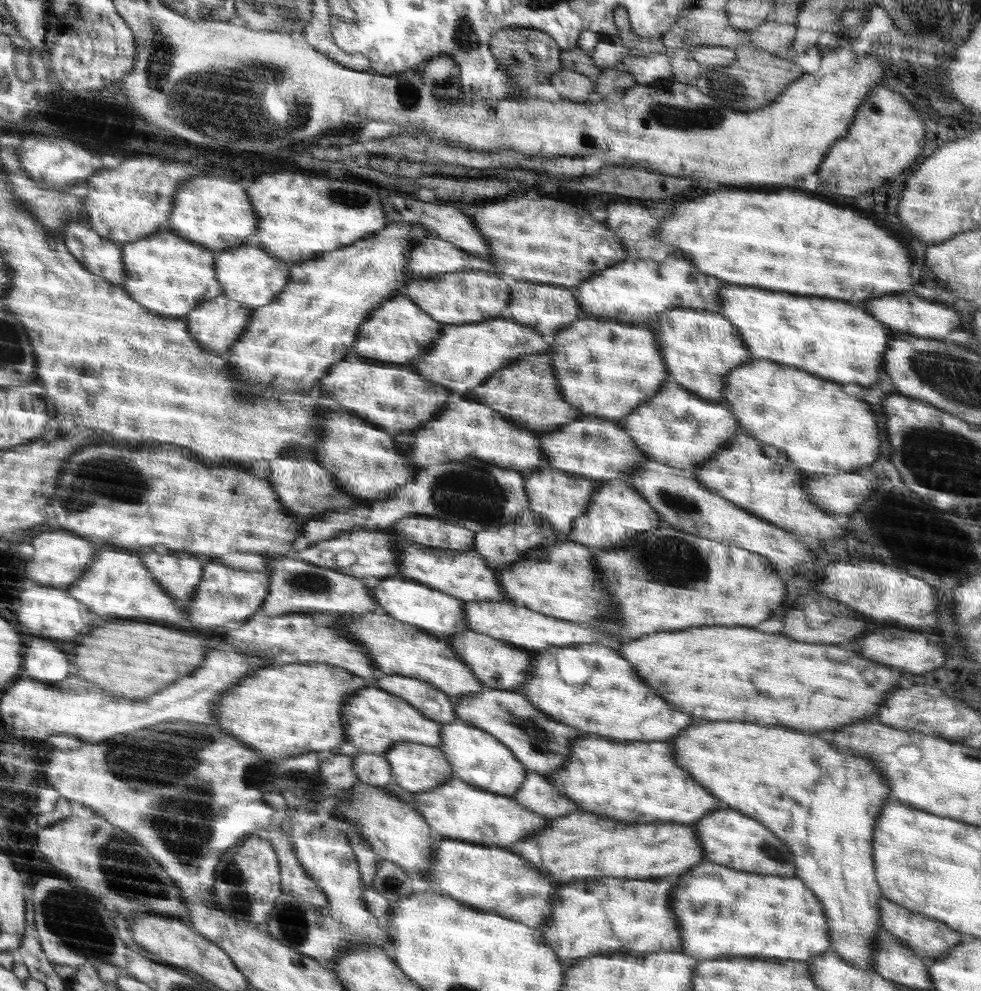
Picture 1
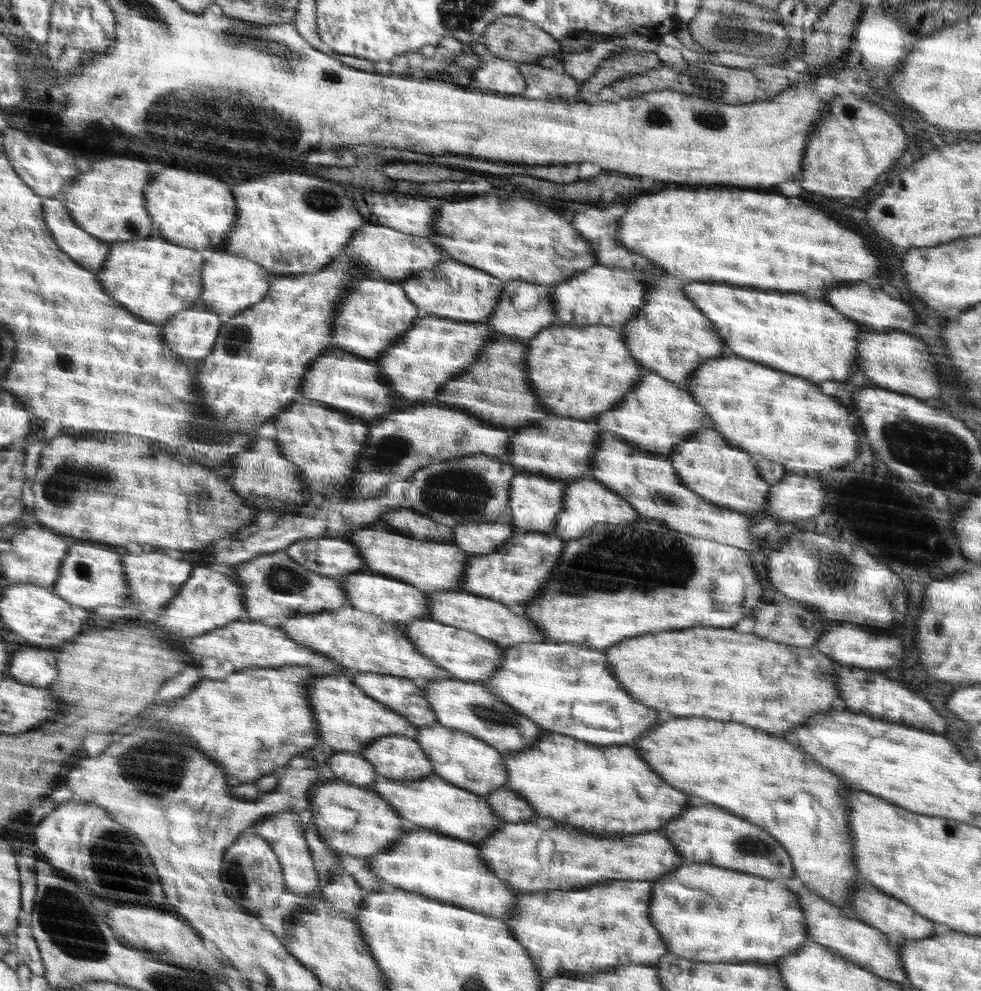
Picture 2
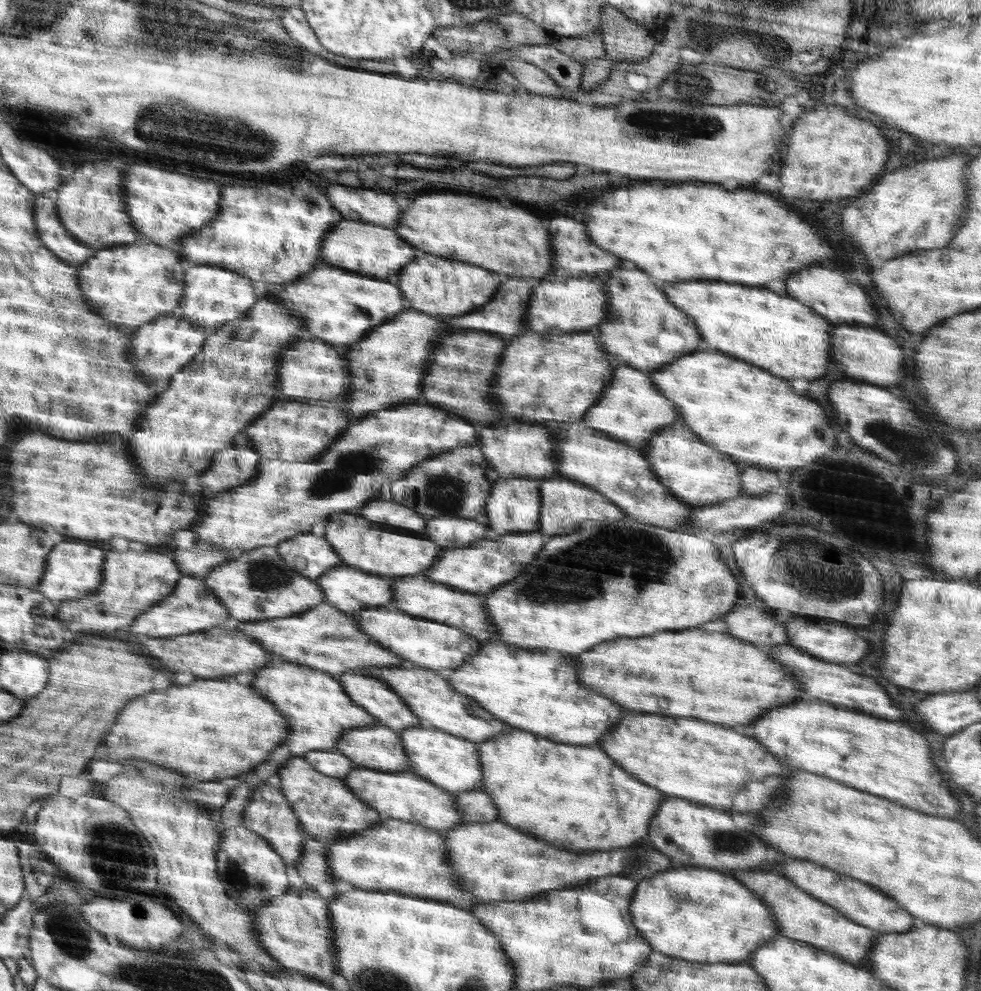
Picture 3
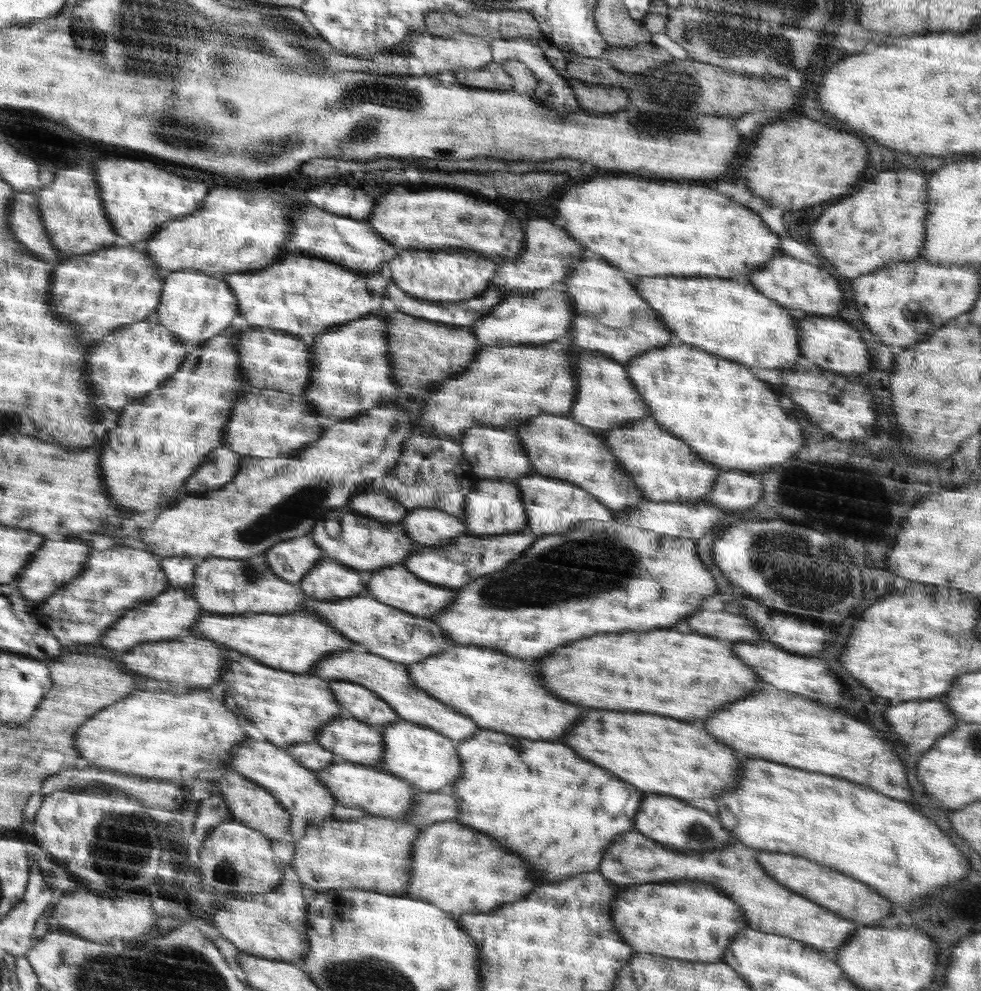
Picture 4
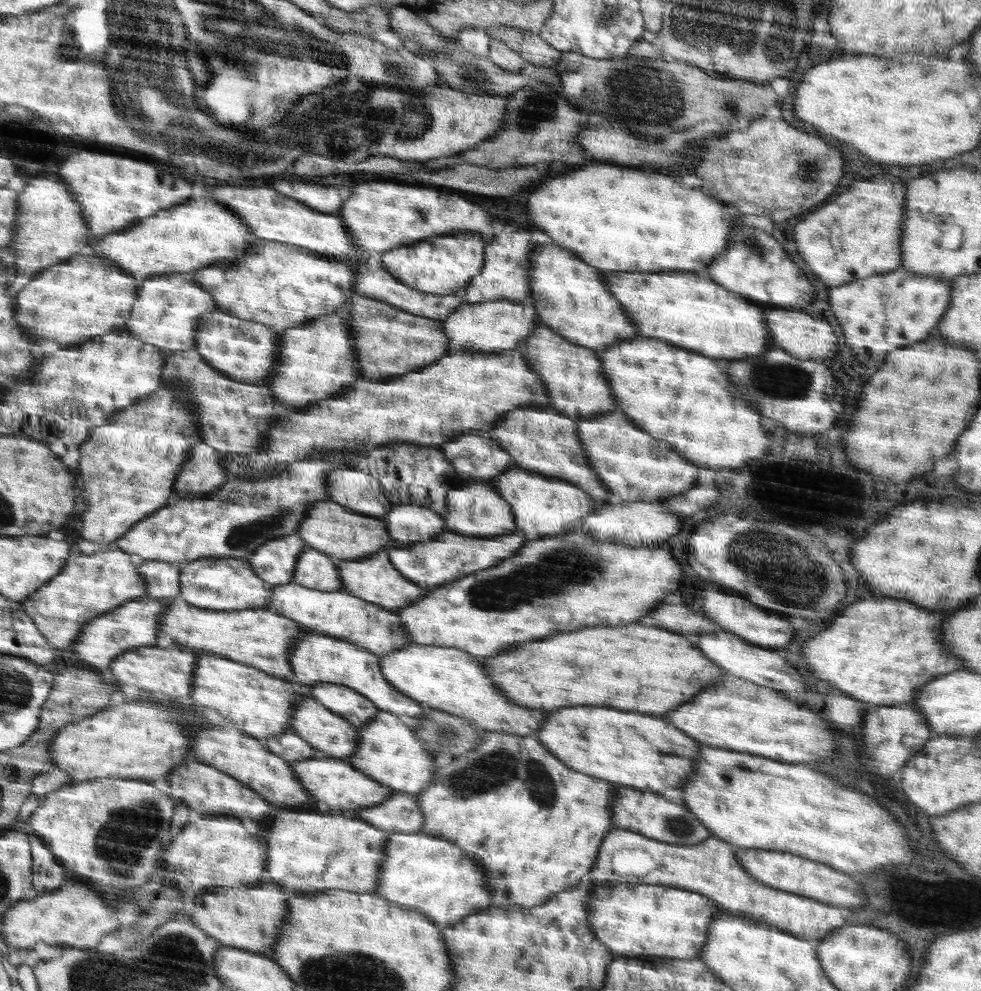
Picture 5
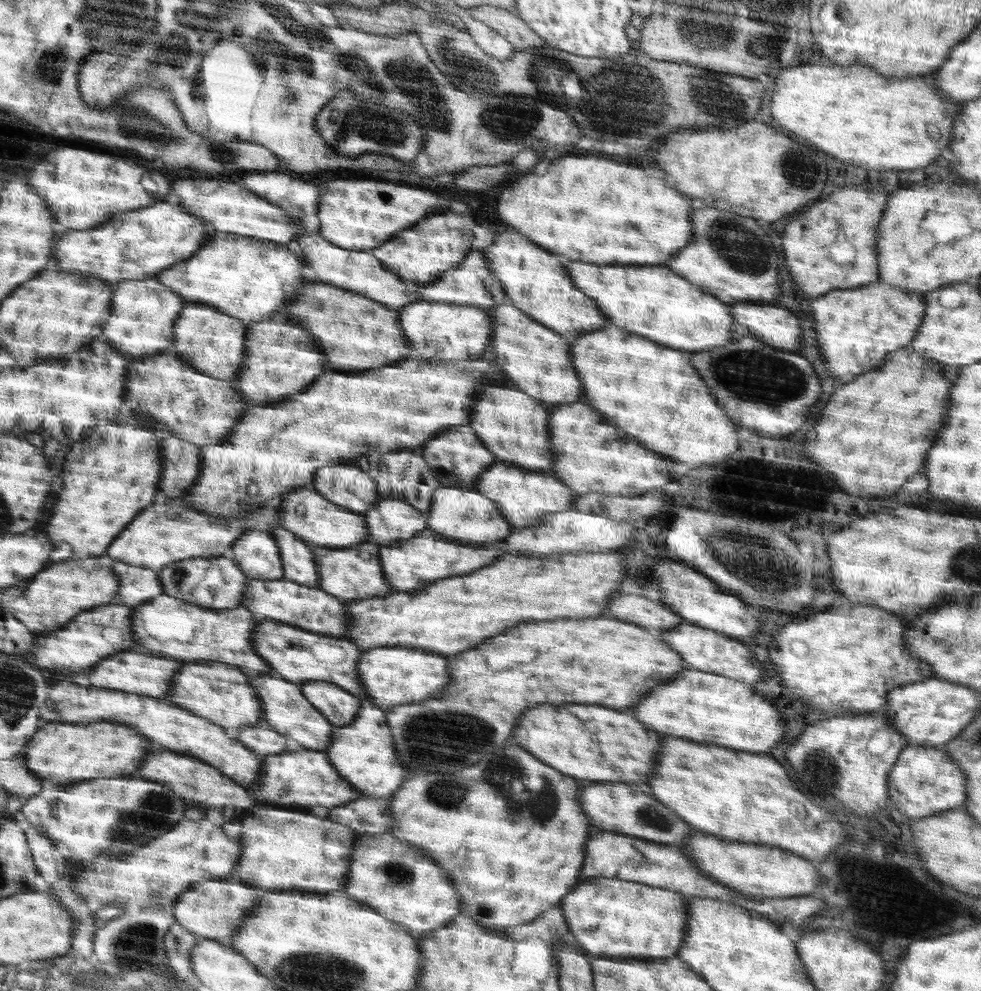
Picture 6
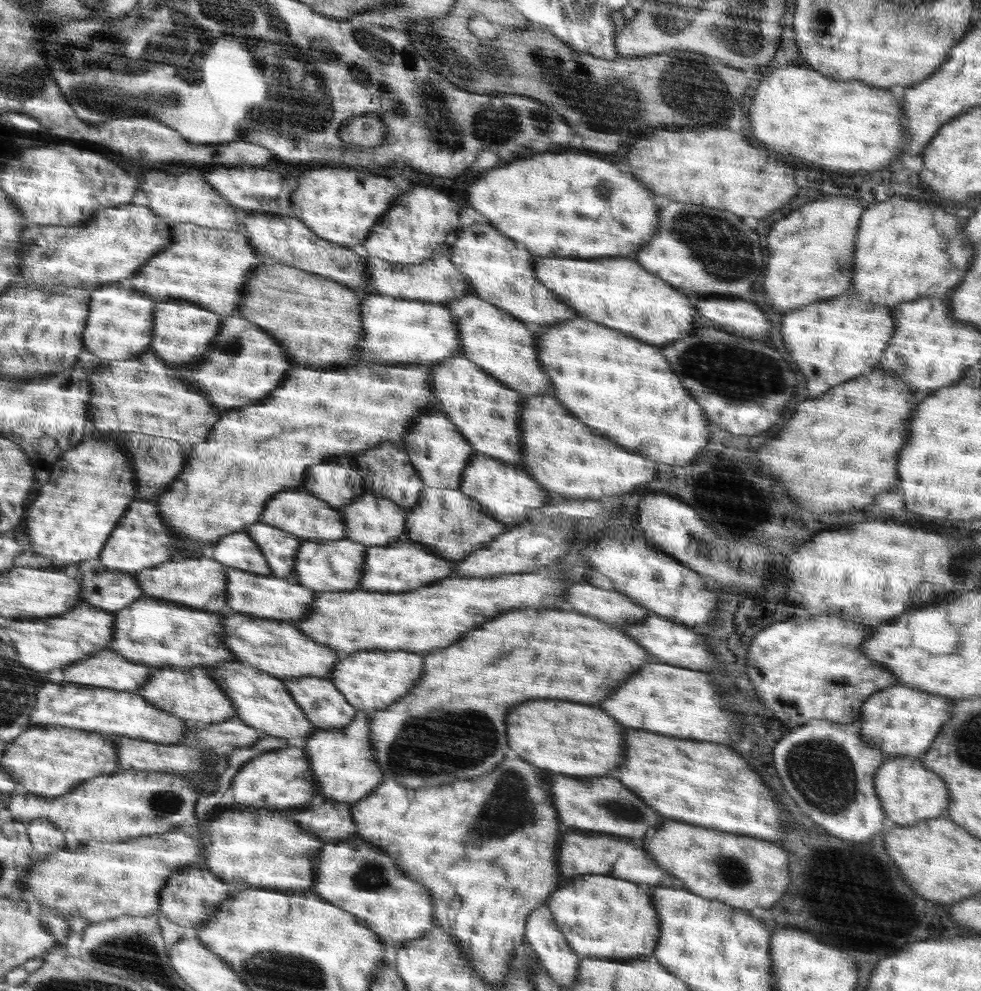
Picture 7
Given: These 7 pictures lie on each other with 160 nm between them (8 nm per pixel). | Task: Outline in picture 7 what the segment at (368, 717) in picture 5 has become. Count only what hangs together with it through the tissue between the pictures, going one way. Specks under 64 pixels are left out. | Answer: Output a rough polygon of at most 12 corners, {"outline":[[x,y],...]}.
{"outline":[[284,677],[318,729],[341,729],[360,712],[328,678]]}

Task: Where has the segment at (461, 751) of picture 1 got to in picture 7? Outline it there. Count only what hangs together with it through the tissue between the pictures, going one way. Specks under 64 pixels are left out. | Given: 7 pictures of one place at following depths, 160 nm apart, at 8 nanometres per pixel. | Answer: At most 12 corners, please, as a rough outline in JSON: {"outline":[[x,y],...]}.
{"outline":[[362,710],[301,745],[325,800],[355,803],[385,780]]}

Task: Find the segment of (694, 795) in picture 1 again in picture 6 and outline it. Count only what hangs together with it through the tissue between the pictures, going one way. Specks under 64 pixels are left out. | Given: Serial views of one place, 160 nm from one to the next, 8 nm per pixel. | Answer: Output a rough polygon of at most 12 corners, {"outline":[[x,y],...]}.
{"outline":[[507,741],[408,776],[391,832],[487,930],[580,883],[584,782]]}

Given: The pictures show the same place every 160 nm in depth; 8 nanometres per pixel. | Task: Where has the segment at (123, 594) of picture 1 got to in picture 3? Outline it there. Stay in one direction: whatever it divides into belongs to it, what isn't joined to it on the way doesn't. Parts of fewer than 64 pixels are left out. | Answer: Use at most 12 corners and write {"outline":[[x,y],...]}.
{"outline":[[54,545],[34,588],[57,602],[97,591],[104,552]]}

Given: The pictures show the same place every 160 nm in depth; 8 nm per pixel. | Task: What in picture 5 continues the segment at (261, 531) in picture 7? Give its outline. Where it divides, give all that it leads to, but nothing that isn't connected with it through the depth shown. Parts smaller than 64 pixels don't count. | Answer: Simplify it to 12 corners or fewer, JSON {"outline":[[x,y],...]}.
{"outline":[[306,546],[293,581],[312,590],[340,591],[334,557]]}

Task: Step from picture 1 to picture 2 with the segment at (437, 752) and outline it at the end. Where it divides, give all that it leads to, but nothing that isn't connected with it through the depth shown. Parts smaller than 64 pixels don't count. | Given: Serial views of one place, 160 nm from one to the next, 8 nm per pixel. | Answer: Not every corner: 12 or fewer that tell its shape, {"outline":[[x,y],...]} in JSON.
{"outline":[[393,734],[358,754],[380,778],[413,781],[433,773],[420,743]]}

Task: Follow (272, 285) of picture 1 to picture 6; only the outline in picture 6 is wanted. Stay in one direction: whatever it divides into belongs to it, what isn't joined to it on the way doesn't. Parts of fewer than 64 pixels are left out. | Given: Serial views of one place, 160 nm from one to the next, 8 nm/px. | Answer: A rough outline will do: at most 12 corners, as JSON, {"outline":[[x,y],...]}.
{"outline":[[154,276],[114,286],[100,336],[138,359],[171,351],[190,302]]}

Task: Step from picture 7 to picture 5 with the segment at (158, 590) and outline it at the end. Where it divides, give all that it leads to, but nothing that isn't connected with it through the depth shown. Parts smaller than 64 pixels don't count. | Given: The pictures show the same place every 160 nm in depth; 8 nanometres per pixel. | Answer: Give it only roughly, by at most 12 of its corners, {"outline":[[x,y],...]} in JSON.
{"outline":[[245,559],[183,563],[178,598],[215,611],[264,609],[273,585]]}

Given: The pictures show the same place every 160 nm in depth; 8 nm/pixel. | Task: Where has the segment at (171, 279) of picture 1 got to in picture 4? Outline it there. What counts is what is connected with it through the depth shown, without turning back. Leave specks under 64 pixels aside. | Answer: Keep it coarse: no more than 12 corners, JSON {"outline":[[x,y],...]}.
{"outline":[[120,242],[56,265],[50,306],[94,343],[151,318],[163,280]]}

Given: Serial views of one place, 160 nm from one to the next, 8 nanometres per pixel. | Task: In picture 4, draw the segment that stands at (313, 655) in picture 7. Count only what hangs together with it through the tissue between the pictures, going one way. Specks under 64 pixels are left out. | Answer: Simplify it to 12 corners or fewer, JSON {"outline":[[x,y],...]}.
{"outline":[[365,649],[326,655],[309,674],[385,699],[400,719],[456,743],[480,729],[420,690],[407,665]]}

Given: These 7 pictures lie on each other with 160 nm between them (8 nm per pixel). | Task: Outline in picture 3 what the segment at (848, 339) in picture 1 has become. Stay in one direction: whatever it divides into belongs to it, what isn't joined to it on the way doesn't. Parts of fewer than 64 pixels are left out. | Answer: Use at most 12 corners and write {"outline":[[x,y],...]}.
{"outline":[[724,281],[661,282],[708,348],[786,379],[827,372],[830,321]]}

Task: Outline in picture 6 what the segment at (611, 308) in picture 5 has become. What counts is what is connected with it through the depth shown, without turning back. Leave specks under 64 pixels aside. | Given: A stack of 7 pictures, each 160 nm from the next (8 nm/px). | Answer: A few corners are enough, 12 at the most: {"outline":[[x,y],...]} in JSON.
{"outline":[[516,232],[483,250],[508,300],[560,334],[610,325],[566,256]]}

